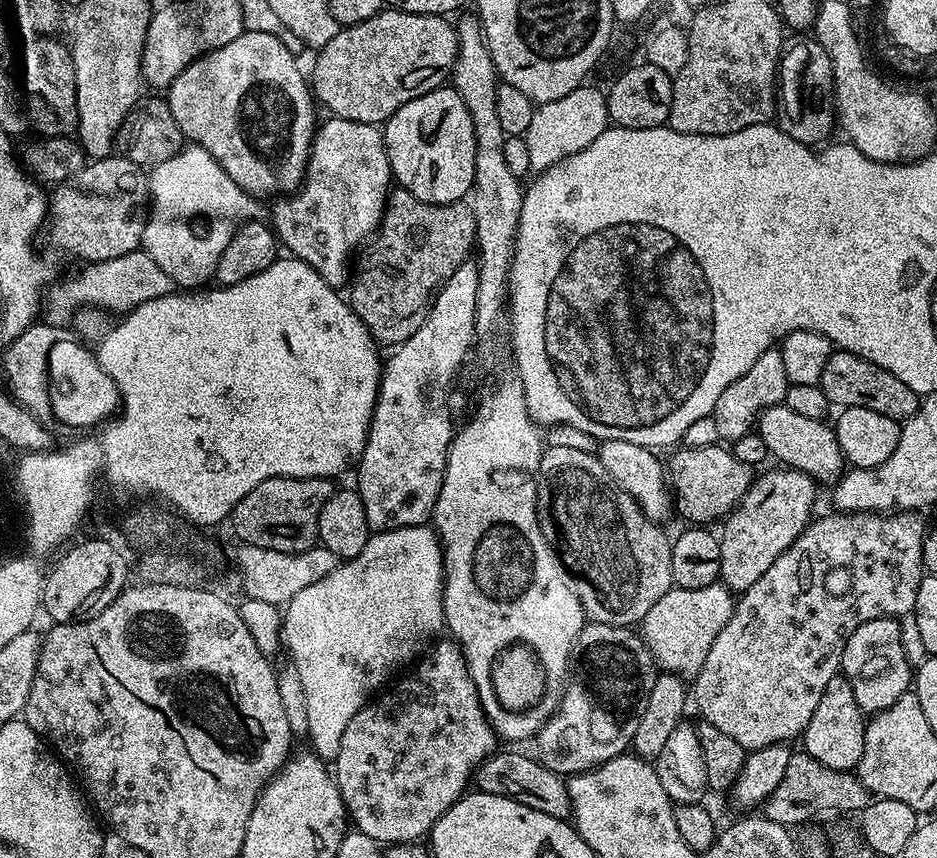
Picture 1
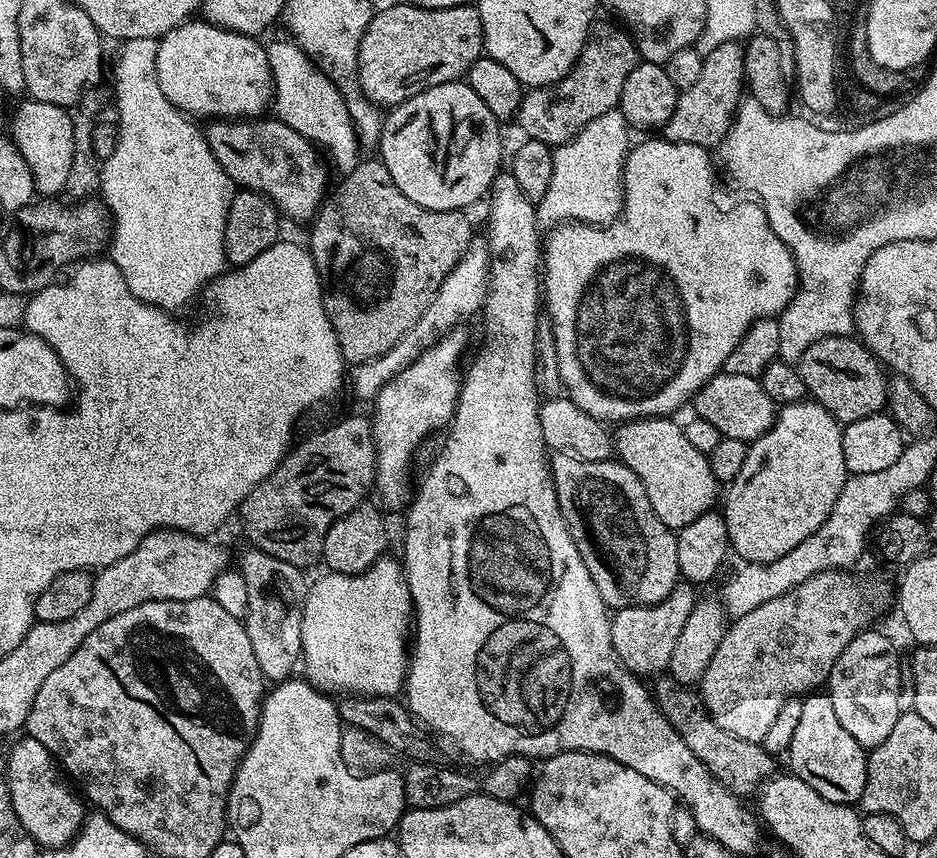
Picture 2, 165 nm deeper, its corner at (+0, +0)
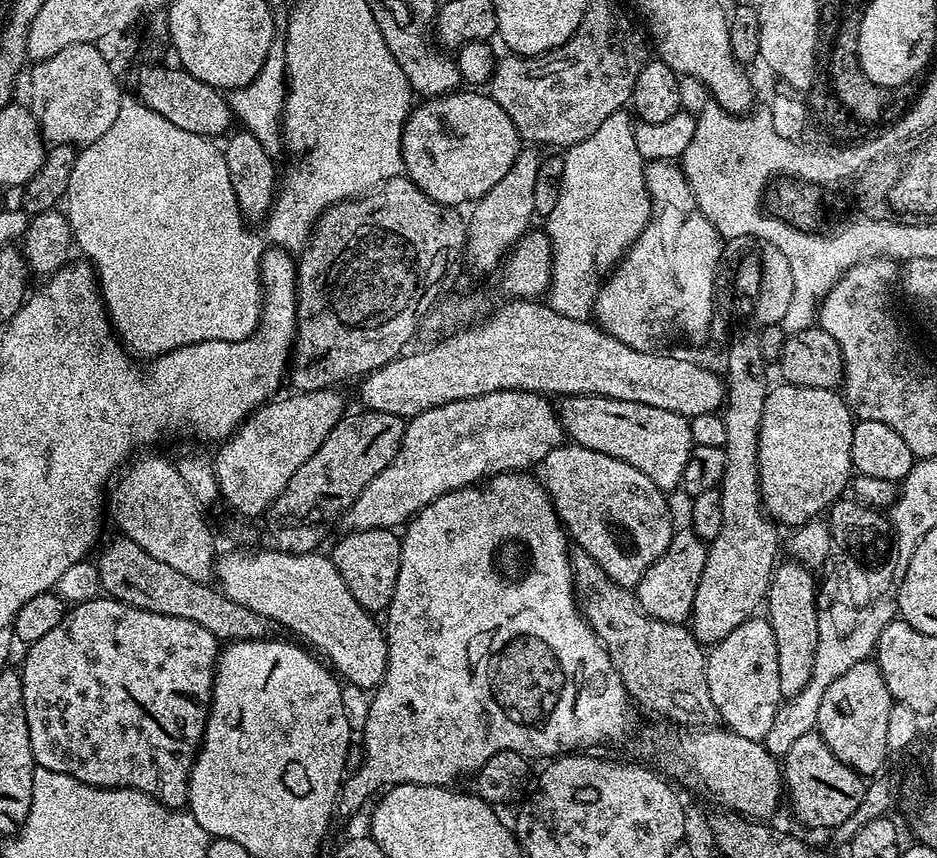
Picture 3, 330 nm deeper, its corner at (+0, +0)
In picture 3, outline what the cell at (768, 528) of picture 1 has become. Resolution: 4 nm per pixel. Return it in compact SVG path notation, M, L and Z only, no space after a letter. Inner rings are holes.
M780 382L777 388L774 388L774 386L768 388L768 397L764 399L764 405L762 406L762 422L760 423L760 433L758 434L758 474L760 475L760 503L765 513L777 525L792 524L791 526L799 526L807 524L808 521L817 519L821 514L827 513L828 507L835 504L837 500L845 495L854 475L852 455L850 454L853 423L852 411L848 409L848 404L844 401L843 395L839 391L831 388L798 386L787 382Z

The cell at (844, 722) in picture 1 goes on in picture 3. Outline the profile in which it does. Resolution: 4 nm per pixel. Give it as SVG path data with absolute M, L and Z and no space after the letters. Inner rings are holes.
M815 730L802 734L802 738L797 738L794 746L790 746L790 750L782 758L782 780L786 785L787 799L788 796L792 799L793 814L808 828L829 828L829 830L835 830L854 814L862 802L866 785L865 777L843 764Z

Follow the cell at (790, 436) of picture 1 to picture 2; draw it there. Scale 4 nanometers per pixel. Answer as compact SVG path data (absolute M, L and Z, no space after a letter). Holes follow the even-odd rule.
M719 371L711 376L694 397L695 415L706 418L719 430L723 438L738 438L745 442L756 440L776 420L777 409L770 398L766 398L766 390L762 390L759 379L746 374L730 374Z

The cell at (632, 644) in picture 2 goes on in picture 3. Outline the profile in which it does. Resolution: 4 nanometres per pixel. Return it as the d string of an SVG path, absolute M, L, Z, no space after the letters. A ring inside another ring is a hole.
M691 527L673 531L670 546L645 572L636 583L634 595L640 603L640 611L658 618L662 622L684 624L691 617L694 594L698 594L698 582L702 578L702 566L706 566L708 544L692 532Z

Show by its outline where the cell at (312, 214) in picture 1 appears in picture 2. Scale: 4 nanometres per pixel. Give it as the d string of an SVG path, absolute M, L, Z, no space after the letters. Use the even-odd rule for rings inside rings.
M216 118L207 129L203 129L202 135L208 141L208 151L211 159L226 170L228 179L232 181L237 189L249 192L261 192L271 200L272 205L278 209L285 217L292 220L311 221L319 210L326 193L329 191L328 172L329 165L322 155L321 149L316 144L307 140L298 131L283 124L277 118Z

